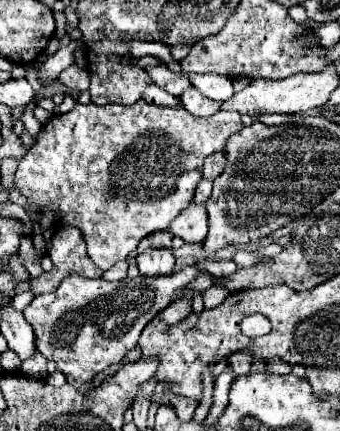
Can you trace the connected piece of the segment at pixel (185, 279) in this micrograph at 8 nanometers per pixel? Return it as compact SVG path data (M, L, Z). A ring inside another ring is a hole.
M185 267L169 277L139 275L123 281L83 279L73 273L61 281L57 291L37 295L25 307L23 315L35 331L39 353L55 361L57 371L63 373L69 383L81 385L77 391L87 397L93 391L91 381L95 375L113 363L121 363L127 351L137 347L147 321L171 305L175 291L189 285L199 273L197 267Z

